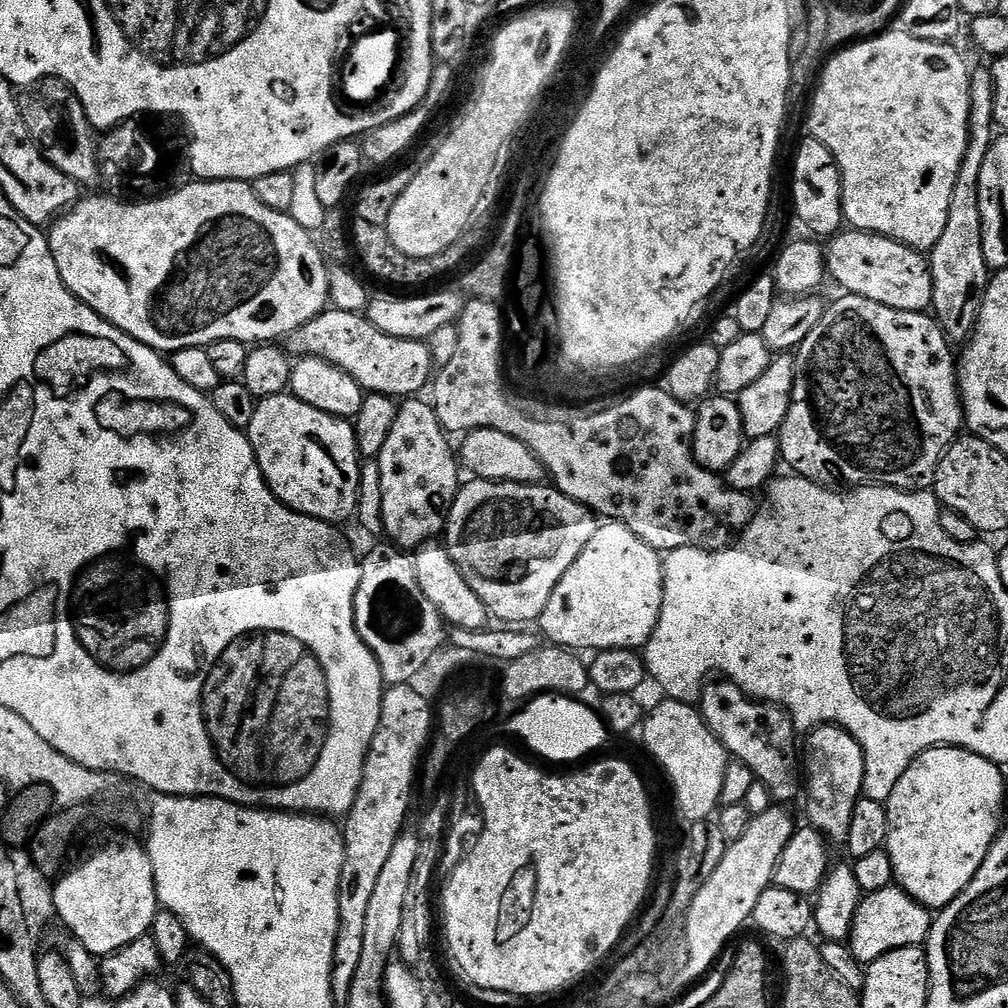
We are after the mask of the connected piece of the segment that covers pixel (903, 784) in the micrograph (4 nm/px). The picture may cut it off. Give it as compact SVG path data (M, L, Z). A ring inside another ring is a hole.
M941 746L920 753L906 774L898 778L898 786L888 803L888 842L886 850L894 866L895 883L913 900L929 910L945 908L978 874L992 841L1001 831L1000 811L1004 808L1004 776L1001 765L968 752L964 748Z

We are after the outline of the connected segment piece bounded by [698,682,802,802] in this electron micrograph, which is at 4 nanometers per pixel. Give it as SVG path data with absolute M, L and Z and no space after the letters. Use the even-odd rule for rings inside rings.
M708 682L703 685L699 693L698 711L700 717L704 720L704 725L713 732L722 742L722 746L727 750L729 757L735 763L746 766L752 772L753 777L771 794L773 801L784 802L780 800L792 800L796 795L802 792L802 756L798 751L798 740L796 744L796 735L798 729L792 723L791 716L780 707L779 704L771 702L761 702L753 700L742 691L737 684L731 682L720 682L724 684L712 684Z

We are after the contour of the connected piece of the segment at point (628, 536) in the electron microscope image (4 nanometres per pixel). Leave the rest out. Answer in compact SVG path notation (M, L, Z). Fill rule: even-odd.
M604 522L604 524L593 531L592 536L586 542L586 546L578 554L575 562L568 567L566 572L562 574L562 578L554 590L550 594L550 598L546 602L546 606L542 610L538 627L544 631L545 641L551 642L553 645L569 650L580 650L576 648L592 648L591 650L603 650L606 648L631 648L633 650L643 649L648 640L652 636L654 626L660 617L662 610L662 590L664 589L664 569L662 567L661 553L655 552L650 546L646 546L646 542L642 542L642 538L638 538L624 524L615 522Z

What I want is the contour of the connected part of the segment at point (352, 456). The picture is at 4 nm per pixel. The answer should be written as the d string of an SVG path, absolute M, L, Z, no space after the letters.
M291 394L265 396L256 405L246 435L258 466L264 471L264 481L285 506L333 526L355 517L362 457L356 451L356 429L351 419L326 414Z

